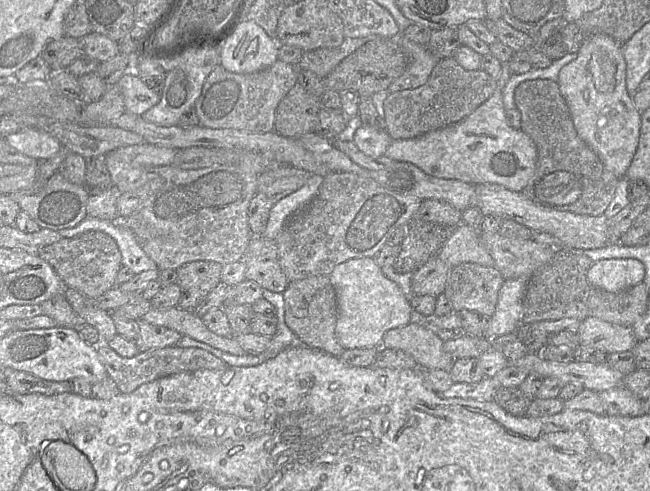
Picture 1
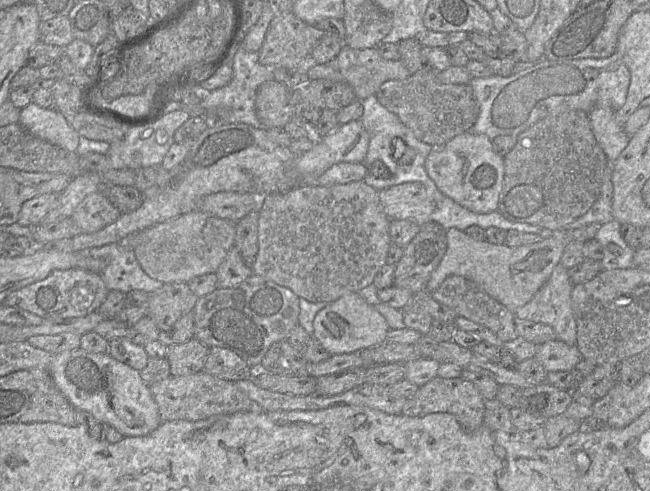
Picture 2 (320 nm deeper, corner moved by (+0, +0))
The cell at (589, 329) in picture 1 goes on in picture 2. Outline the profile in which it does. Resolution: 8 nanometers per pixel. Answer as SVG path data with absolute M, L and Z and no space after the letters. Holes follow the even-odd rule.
M558 339L538 345L534 358L547 373L571 371L583 359L576 345L571 346Z

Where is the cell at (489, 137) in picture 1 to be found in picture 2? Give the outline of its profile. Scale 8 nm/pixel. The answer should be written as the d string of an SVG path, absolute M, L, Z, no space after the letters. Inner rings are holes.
M465 131L443 146L432 147L425 160L425 169L445 196L476 213L498 210L505 175L504 157L494 150L488 136Z

